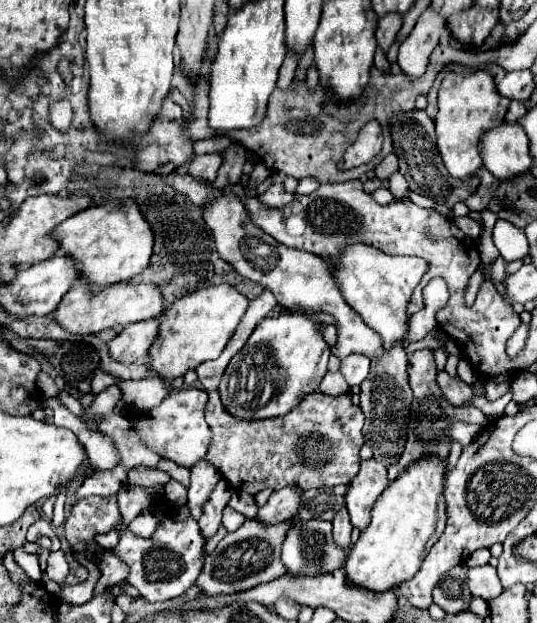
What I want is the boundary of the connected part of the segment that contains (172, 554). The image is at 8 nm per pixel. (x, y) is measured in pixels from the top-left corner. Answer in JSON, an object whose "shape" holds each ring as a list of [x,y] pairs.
{"shape":[[[165,517],[157,527],[157,531],[153,533],[153,537],[149,539],[141,539],[133,535],[129,529],[123,529],[121,539],[113,551],[131,569],[125,581],[133,585],[143,599],[147,599],[149,603],[157,603],[157,601],[167,601],[183,595],[195,583],[205,563],[205,545],[207,545],[207,539],[199,531],[199,523],[193,517],[185,521],[173,521]]]}

